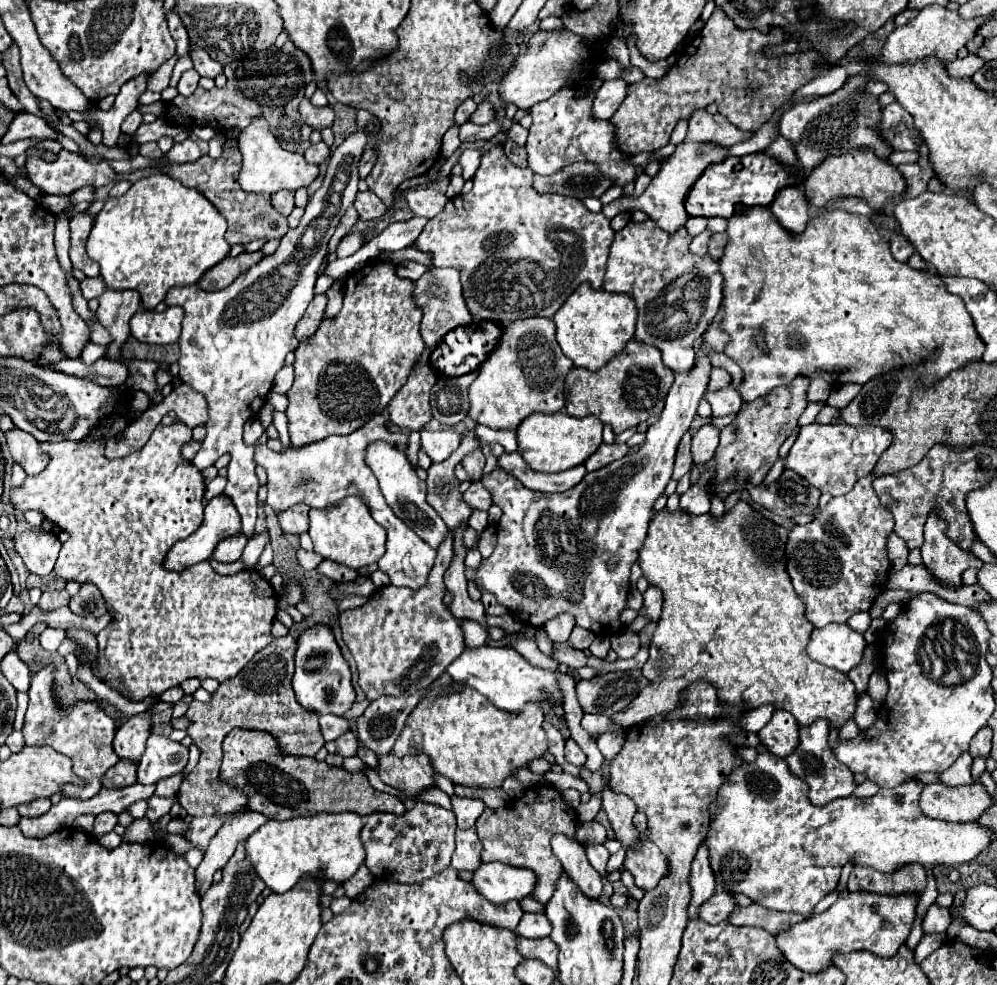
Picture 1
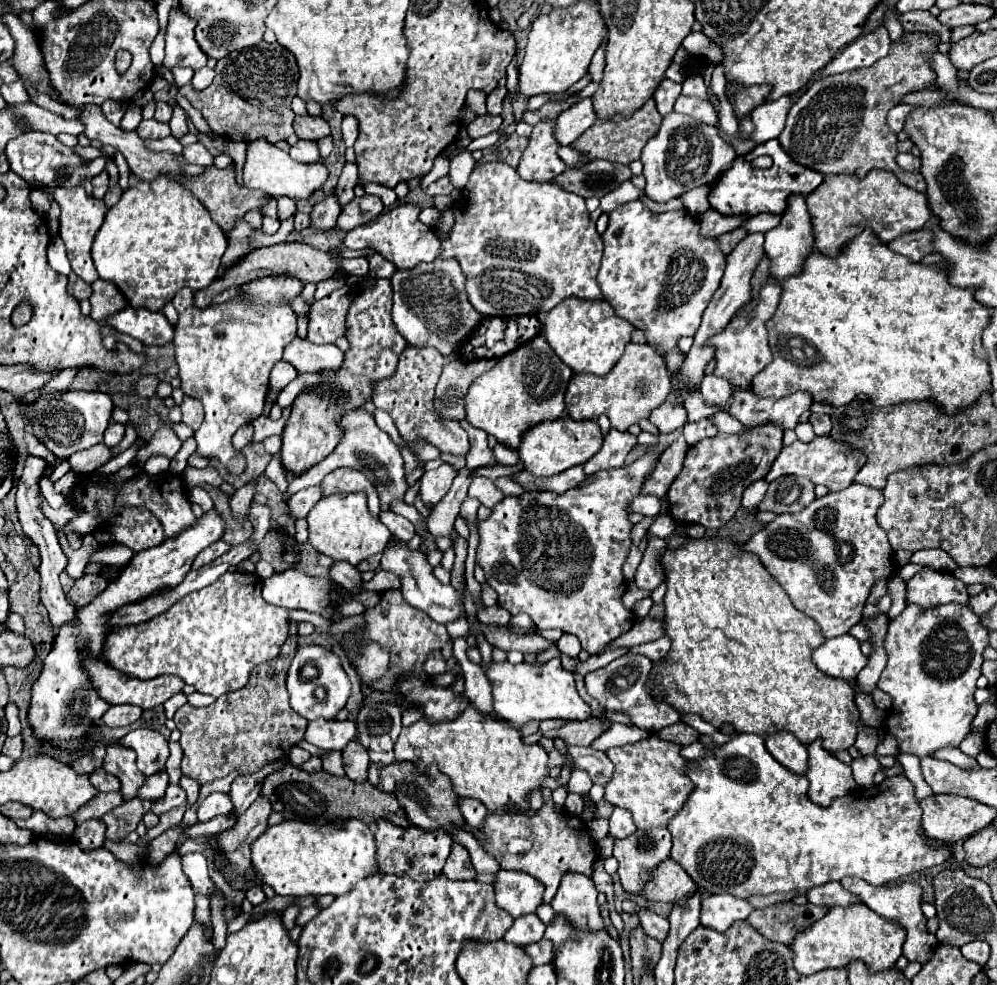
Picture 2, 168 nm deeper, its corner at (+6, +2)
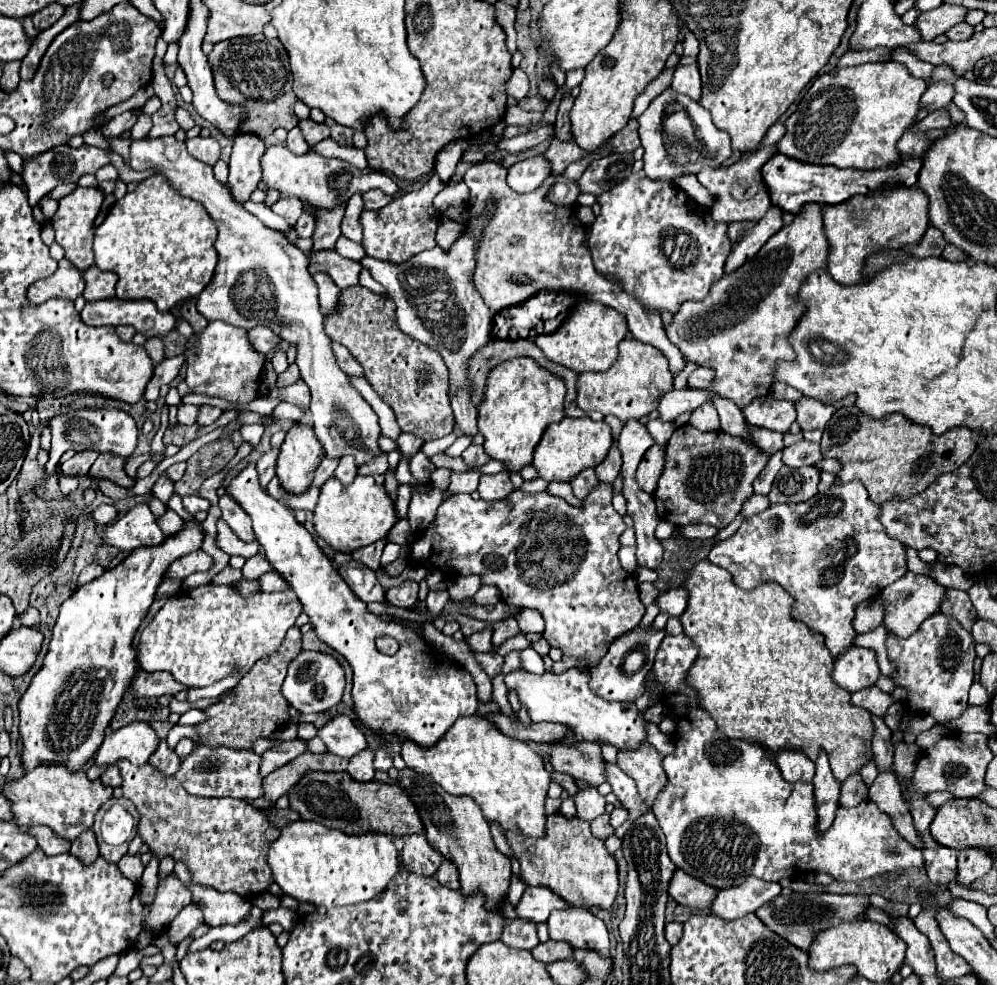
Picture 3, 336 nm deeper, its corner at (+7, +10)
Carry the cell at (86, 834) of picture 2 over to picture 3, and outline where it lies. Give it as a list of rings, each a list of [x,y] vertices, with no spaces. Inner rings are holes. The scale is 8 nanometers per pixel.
[[[87,831],[83,837],[79,835],[79,837],[73,841],[69,853],[75,855],[77,859],[81,859],[81,863],[91,865],[91,861],[99,857],[99,847],[97,847],[97,841],[95,841],[95,833],[93,833],[93,831]]]

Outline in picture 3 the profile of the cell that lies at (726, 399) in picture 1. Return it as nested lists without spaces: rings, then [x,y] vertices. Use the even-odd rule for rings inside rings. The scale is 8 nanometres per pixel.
[[[697,367],[697,369],[687,377],[687,385],[693,387],[693,389],[705,389],[705,387],[713,381],[713,377],[715,377],[713,369]]]

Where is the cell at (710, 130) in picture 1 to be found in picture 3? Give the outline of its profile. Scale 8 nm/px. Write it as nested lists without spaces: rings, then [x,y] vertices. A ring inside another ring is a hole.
[[[685,65],[679,67],[673,75],[673,85],[675,91],[689,95],[693,101],[699,101],[701,97],[701,77],[699,77],[699,69],[697,65]]]

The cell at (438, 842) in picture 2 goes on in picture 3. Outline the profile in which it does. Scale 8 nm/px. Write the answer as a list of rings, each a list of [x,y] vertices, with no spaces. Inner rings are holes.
[[[409,835],[405,839],[401,839],[401,861],[403,865],[419,875],[427,875],[433,877],[443,861],[443,855],[437,853],[429,841],[425,839],[425,835]]]

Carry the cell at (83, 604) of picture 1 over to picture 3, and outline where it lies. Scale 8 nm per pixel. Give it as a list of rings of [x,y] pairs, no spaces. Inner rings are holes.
[[[91,563],[91,565],[87,565],[81,573],[79,573],[79,579],[77,579],[77,585],[85,585],[85,583],[89,583],[89,581],[93,581],[93,579],[97,579],[101,573],[103,573],[105,569],[99,565],[99,563]]]

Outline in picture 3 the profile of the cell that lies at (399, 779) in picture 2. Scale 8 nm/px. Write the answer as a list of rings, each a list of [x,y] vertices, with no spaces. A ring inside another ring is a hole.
[[[389,769],[389,777],[397,781],[415,801],[419,815],[425,823],[427,841],[433,843],[433,849],[437,849],[445,859],[457,865],[461,893],[465,895],[485,893],[485,901],[489,901],[489,909],[501,909],[509,891],[511,861],[497,851],[491,839],[489,823],[485,821],[479,805],[471,797],[455,797],[445,793],[437,783],[431,781],[431,777],[417,775],[415,771],[409,769],[403,771]]]

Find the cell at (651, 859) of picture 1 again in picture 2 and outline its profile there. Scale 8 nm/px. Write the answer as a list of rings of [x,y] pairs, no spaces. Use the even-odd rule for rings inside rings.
[[[666,859],[658,869],[654,869],[654,877],[650,879],[650,885],[646,885],[644,899],[648,901],[660,901],[660,903],[674,903],[676,897],[688,897],[696,891],[696,883],[690,879],[690,875],[674,861]]]

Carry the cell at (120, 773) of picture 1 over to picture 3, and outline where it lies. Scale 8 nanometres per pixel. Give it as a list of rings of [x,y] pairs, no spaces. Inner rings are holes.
[[[115,765],[107,767],[105,773],[103,773],[103,777],[101,777],[101,781],[107,787],[119,787],[121,785],[121,773],[119,773],[119,769]]]

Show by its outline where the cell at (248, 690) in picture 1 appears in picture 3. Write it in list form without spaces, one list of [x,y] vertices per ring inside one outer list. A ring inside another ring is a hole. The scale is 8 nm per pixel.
[[[291,627],[281,643],[281,649],[277,649],[273,657],[261,657],[261,661],[257,661],[253,669],[249,669],[249,673],[239,681],[235,689],[221,695],[225,699],[205,709],[209,719],[205,723],[195,725],[195,729],[203,735],[201,743],[209,747],[225,745],[235,749],[251,749],[259,737],[269,737],[271,733],[283,729],[289,721],[287,713],[289,703],[281,697],[281,683],[285,679],[289,663],[299,653],[301,653],[301,629]]]

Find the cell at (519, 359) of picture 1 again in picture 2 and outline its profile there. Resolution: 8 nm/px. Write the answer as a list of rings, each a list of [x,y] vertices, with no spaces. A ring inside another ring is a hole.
[[[538,333],[534,339],[522,343],[522,347],[502,355],[490,371],[470,385],[466,395],[466,421],[516,449],[520,435],[528,427],[562,415],[564,391],[570,377],[572,369],[550,349],[544,333]]]

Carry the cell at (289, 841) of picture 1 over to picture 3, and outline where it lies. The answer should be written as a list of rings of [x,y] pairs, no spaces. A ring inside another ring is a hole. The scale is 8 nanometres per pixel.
[[[295,821],[281,829],[277,841],[269,847],[269,867],[273,871],[275,883],[283,889],[285,895],[297,899],[299,903],[311,903],[315,907],[341,907],[341,905],[357,905],[371,901],[379,893],[387,889],[391,879],[401,871],[401,853],[395,841],[389,835],[367,833],[367,835],[345,835],[337,829],[327,829],[315,821]]]

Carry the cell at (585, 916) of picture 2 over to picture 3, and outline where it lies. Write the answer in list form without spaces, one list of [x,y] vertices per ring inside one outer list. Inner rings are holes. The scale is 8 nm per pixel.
[[[567,907],[553,911],[549,921],[549,939],[567,941],[575,949],[597,951],[603,957],[609,957],[609,931],[601,919],[591,915],[581,907]]]

